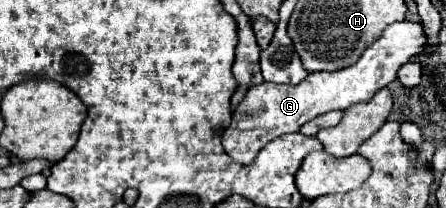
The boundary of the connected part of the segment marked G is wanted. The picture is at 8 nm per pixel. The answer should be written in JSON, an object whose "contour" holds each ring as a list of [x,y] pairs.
{"contour":[[[399,21],[389,25],[383,35],[363,51],[359,61],[351,67],[339,69],[339,71],[319,71],[309,73],[305,81],[299,85],[277,85],[277,83],[261,83],[253,85],[245,99],[235,107],[233,121],[229,129],[223,133],[223,147],[227,155],[239,163],[239,165],[251,165],[257,157],[257,153],[273,139],[297,133],[301,125],[307,121],[335,111],[335,109],[347,109],[357,103],[369,101],[379,89],[387,87],[391,81],[397,79],[397,69],[405,65],[411,57],[419,55],[423,47],[427,45],[427,37],[421,23],[413,21]]]}

